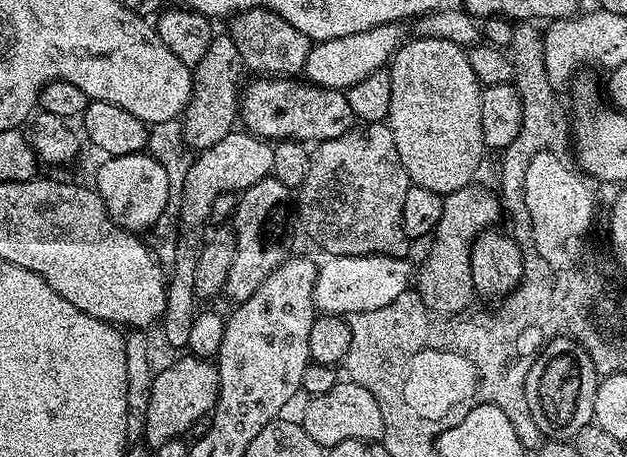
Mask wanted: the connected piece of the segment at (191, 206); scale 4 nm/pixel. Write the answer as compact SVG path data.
M234 130L222 138L222 142L214 142L214 146L203 149L193 159L190 170L184 176L184 182L178 192L178 228L182 233L182 243L177 247L174 267L166 283L166 310L162 317L164 324L164 340L172 348L187 349L190 342L190 330L194 327L194 318L198 311L198 297L194 290L194 270L196 254L200 250L202 235L200 227L209 223L212 207L217 198L227 192L239 194L244 189L254 186L254 182L262 182L274 170L274 144L261 136L247 130Z

